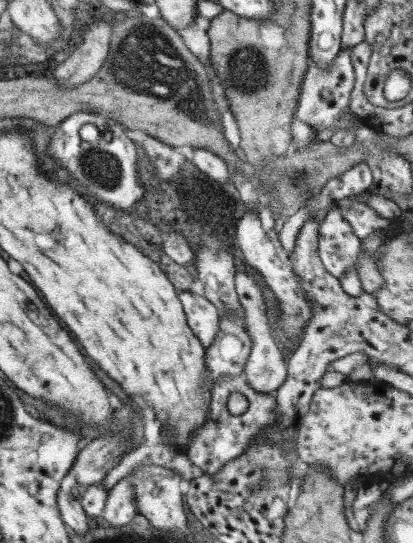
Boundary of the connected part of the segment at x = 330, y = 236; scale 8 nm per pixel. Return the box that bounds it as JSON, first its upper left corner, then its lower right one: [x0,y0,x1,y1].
[318,208,360,278]

